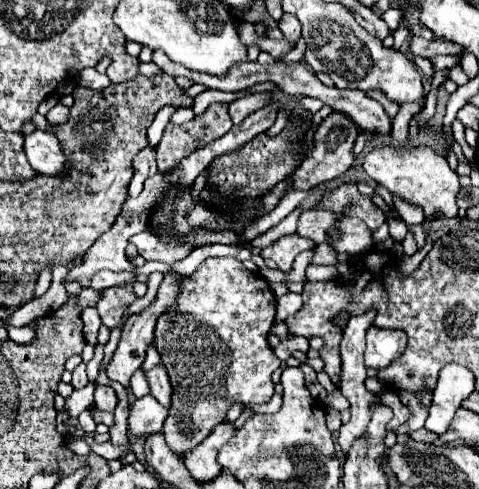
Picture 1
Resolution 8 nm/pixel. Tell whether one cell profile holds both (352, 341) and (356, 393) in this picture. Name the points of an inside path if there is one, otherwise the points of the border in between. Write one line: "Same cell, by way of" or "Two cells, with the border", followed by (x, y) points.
Same cell, by way of (350, 366)

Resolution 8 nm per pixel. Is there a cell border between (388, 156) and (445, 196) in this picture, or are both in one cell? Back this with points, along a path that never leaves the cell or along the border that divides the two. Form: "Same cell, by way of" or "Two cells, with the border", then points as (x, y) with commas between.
Same cell, by way of (416, 173)

